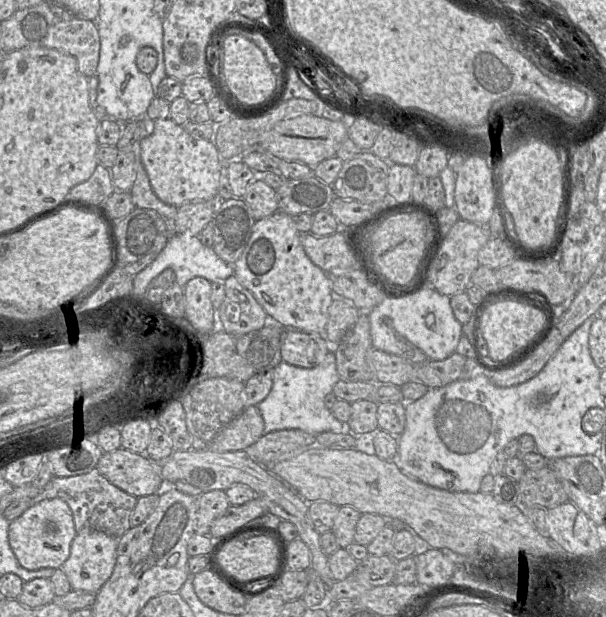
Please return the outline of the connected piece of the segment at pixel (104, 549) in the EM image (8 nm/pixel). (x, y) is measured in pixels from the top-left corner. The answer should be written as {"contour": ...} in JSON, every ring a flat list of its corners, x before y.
{"contour":[[82,529,71,544,70,556,60,567,66,574,73,590,97,593,111,577,117,559,117,540,96,529]]}

